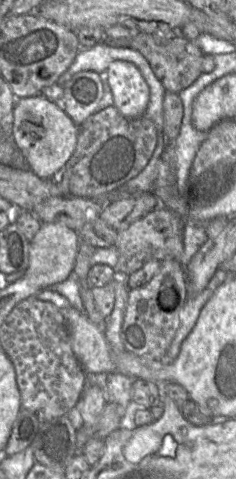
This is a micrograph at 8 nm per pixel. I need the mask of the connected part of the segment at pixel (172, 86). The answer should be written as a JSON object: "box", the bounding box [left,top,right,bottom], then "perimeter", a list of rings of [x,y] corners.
{"box":[102,32,203,93],"perimeter":[[[140,32],[132,38],[106,38],[102,41],[108,46],[130,47],[140,52],[149,62],[149,65],[165,87],[166,91],[179,93],[192,85],[203,73],[203,52],[194,43],[181,35],[171,39],[159,39],[155,34]]]}

